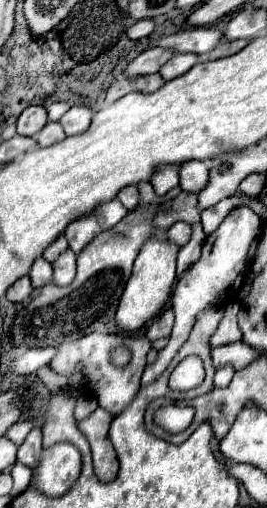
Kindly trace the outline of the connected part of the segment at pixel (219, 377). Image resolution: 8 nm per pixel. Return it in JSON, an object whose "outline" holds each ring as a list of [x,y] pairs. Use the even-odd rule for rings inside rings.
{"outline":[[[222,367],[214,375],[214,387],[226,387],[234,375],[234,367]]]}

